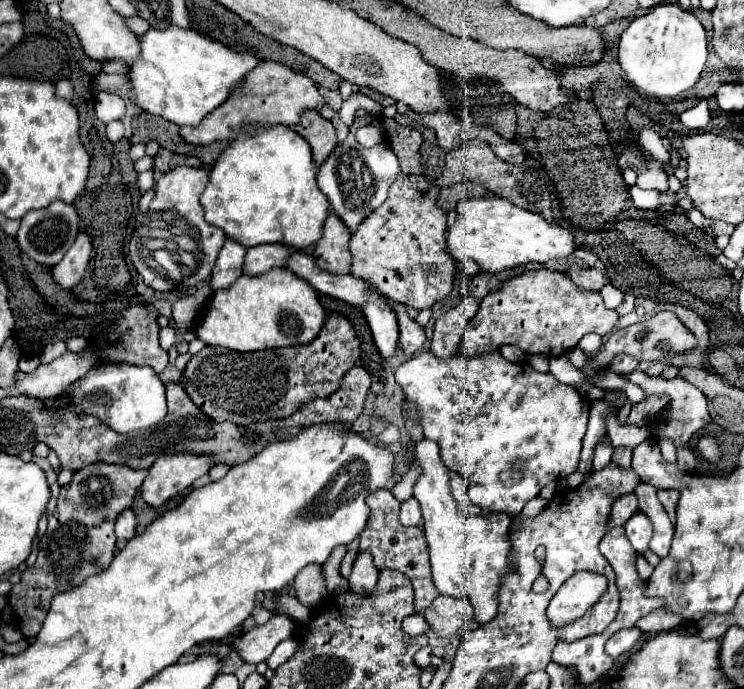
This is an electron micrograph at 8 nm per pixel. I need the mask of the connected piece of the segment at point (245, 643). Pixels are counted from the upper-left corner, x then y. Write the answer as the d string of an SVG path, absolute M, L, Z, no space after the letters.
M274 614L266 624L254 626L246 634L234 638L232 648L238 652L238 656L248 664L258 664L268 660L268 656L274 652L274 648L294 636L294 622L288 620L288 616Z

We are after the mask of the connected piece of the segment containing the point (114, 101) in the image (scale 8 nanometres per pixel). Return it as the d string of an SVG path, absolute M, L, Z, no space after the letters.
M98 92L96 94L96 102L94 102L94 110L98 120L102 120L104 124L112 122L112 120L120 120L124 116L126 104L120 96L110 94L110 92Z

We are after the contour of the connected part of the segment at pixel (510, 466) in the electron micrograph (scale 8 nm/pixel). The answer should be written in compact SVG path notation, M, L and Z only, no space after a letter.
M420 352L396 370L396 382L420 410L424 436L440 446L444 466L460 472L470 482L470 498L484 510L516 516L548 482L568 478L578 466L590 404L576 388L558 382L552 374L540 374L530 364L512 364L500 352L476 358L454 356L448 360Z

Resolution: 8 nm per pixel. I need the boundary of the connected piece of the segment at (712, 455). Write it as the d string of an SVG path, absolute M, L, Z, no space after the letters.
M702 436L702 438L698 440L698 452L700 452L708 462L712 462L712 464L716 464L716 462L722 460L722 452L716 450L716 440L710 438L710 436Z

